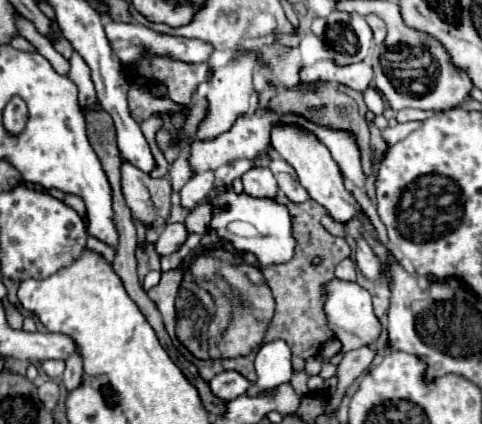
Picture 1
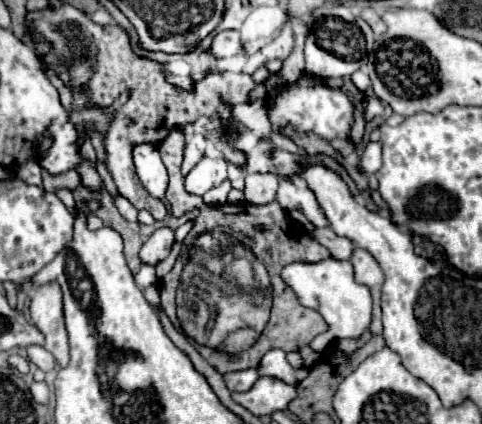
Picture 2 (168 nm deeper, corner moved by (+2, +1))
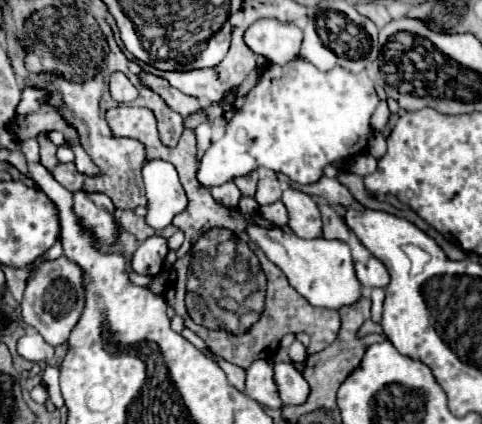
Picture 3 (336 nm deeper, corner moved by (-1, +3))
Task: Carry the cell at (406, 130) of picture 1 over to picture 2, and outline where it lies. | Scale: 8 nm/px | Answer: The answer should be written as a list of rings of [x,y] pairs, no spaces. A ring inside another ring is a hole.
[[[374,142],[374,144],[368,144],[368,146],[366,146],[366,150],[364,150],[364,154],[362,154],[362,162],[360,162],[366,174],[374,174],[374,172],[380,170],[380,166],[382,166],[380,150],[382,150],[380,142]]]

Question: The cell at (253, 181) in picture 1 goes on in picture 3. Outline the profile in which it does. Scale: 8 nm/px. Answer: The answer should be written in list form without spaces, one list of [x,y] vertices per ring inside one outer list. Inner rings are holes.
[[[261,178],[257,182],[257,192],[255,192],[255,200],[259,206],[267,206],[273,204],[281,198],[281,184],[277,178]]]

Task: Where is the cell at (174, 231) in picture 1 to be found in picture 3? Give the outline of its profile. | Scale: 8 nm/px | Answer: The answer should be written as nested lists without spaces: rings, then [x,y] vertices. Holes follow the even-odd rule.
[[[151,236],[147,240],[143,240],[137,248],[137,252],[133,254],[131,266],[137,274],[147,274],[147,276],[155,276],[163,270],[165,264],[165,256],[167,256],[169,248],[167,248],[167,238],[163,236]]]

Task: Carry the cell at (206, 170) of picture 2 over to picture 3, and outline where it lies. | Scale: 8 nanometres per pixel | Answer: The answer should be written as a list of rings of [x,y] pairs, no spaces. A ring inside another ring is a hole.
[[[295,58],[283,68],[269,64],[261,72],[259,82],[247,92],[241,110],[227,124],[223,138],[213,142],[203,154],[197,170],[197,180],[201,186],[213,188],[237,176],[245,176],[259,166],[265,166],[273,172],[283,172],[293,182],[311,184],[323,174],[325,164],[353,158],[367,148],[367,140],[371,136],[369,118],[377,104],[379,98],[375,92],[375,84],[365,72],[351,74],[339,66],[329,72],[321,72],[303,58]]]

